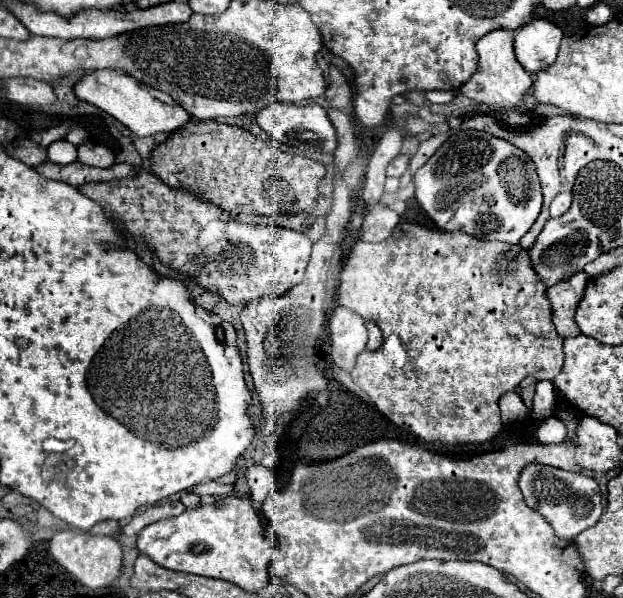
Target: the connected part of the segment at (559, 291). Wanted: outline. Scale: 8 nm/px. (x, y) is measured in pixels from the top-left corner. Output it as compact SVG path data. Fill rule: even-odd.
M580 272L574 274L572 278L566 278L564 282L558 282L546 292L552 306L552 322L562 338L580 334L580 328L574 322L574 312L584 294L586 282L588 282L586 272Z

